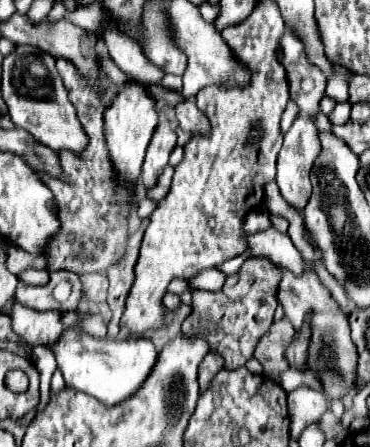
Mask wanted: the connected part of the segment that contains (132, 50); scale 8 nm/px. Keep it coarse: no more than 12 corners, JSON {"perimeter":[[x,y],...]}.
{"perimeter":[[115,29],[105,43],[123,73],[164,88],[165,71],[145,59],[133,39]]}

